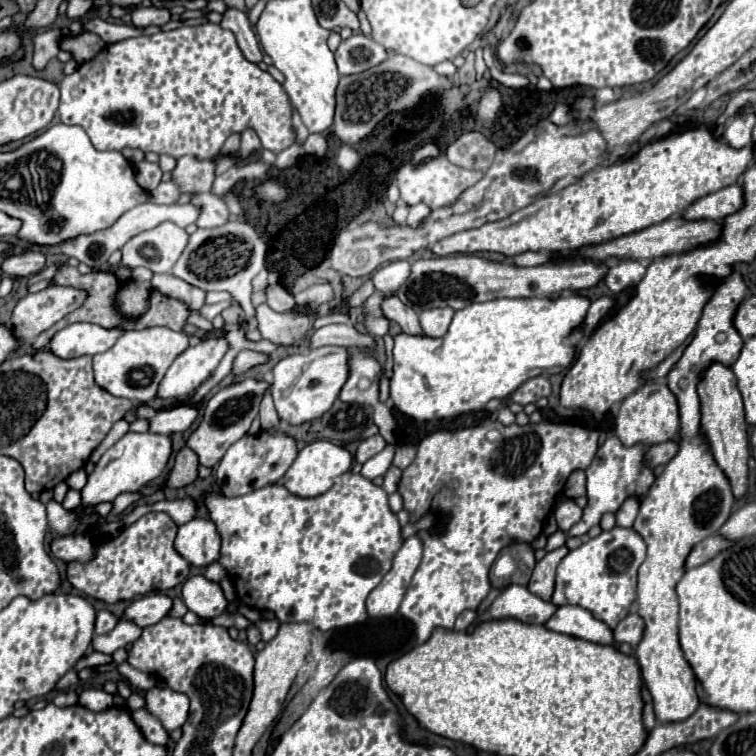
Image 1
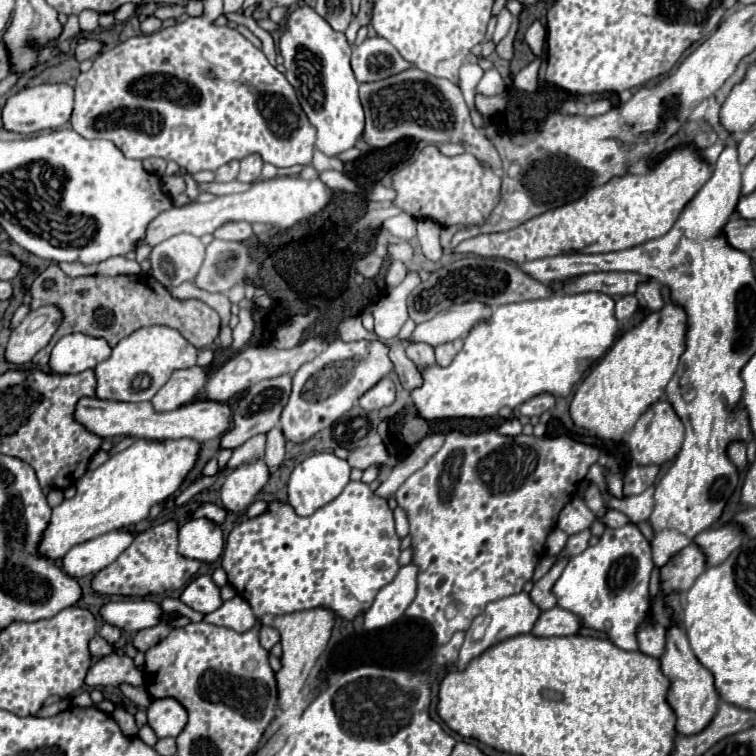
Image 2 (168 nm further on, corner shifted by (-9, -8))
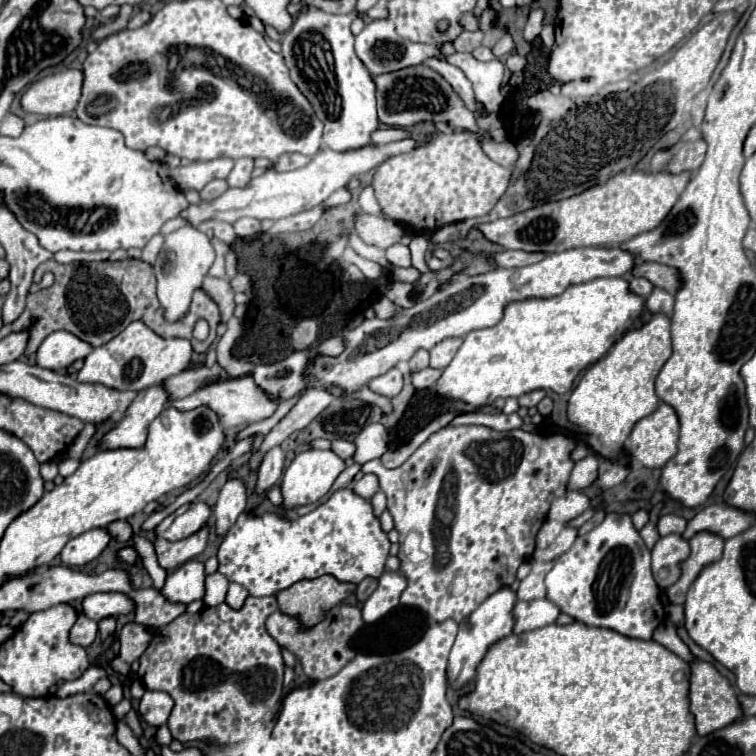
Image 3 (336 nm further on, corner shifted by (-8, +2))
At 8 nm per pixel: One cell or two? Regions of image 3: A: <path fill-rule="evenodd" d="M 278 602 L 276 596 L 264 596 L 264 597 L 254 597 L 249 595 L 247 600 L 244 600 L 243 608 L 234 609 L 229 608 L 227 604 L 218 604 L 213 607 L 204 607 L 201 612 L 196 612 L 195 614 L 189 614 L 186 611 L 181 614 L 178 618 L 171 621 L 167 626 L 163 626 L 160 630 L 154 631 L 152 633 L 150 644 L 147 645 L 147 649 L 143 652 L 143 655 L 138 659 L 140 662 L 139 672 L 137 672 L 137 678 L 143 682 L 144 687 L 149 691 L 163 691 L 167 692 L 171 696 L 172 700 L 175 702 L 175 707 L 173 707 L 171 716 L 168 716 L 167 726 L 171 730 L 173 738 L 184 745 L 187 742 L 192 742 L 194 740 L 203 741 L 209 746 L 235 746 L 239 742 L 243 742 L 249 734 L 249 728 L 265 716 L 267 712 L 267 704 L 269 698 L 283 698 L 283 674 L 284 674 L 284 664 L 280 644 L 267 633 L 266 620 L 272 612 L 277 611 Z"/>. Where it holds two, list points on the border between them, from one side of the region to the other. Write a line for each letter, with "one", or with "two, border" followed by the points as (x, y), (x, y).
A: one

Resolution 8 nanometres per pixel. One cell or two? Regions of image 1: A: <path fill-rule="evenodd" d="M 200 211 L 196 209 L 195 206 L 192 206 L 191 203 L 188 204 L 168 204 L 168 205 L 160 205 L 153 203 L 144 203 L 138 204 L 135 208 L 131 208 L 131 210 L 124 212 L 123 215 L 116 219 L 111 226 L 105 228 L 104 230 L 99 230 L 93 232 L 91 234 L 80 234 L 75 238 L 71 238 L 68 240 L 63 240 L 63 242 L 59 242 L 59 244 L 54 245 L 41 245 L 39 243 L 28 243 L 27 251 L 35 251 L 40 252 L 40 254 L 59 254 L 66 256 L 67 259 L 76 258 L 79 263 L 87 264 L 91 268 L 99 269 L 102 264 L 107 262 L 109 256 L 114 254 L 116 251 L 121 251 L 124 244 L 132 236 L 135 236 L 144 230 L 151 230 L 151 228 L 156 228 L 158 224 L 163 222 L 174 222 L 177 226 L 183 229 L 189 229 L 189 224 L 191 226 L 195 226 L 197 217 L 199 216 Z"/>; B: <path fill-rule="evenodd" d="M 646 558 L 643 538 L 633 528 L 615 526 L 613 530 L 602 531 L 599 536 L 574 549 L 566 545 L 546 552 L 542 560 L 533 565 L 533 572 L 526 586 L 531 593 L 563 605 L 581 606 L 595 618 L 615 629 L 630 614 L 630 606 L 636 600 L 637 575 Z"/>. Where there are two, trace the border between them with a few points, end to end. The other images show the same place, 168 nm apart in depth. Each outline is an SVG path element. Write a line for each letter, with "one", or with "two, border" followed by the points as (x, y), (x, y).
A: one
B: two, border (569, 549), (555, 570), (554, 589), (549, 598), (550, 600)

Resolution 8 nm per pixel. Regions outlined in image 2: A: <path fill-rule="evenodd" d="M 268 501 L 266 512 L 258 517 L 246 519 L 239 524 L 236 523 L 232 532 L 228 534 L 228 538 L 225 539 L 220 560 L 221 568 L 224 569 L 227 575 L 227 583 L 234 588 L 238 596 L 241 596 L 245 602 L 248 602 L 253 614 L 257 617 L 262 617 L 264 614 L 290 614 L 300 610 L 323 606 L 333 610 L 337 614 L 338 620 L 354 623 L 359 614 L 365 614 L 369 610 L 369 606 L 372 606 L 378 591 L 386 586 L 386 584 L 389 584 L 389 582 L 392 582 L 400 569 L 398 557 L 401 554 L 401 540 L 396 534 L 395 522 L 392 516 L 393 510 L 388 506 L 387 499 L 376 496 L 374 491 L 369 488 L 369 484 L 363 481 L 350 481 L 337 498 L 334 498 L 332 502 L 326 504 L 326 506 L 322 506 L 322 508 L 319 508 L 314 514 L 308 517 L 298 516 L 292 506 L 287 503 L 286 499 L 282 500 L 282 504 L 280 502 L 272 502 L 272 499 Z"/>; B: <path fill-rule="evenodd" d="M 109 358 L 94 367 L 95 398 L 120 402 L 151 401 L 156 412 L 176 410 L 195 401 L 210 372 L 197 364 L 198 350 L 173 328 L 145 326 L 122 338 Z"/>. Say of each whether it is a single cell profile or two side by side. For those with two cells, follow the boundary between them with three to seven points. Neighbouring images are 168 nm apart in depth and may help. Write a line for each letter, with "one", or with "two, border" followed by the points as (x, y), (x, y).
A: one
B: two, border (195, 365), (190, 368), (177, 369), (155, 392), (151, 397), (151, 401)

